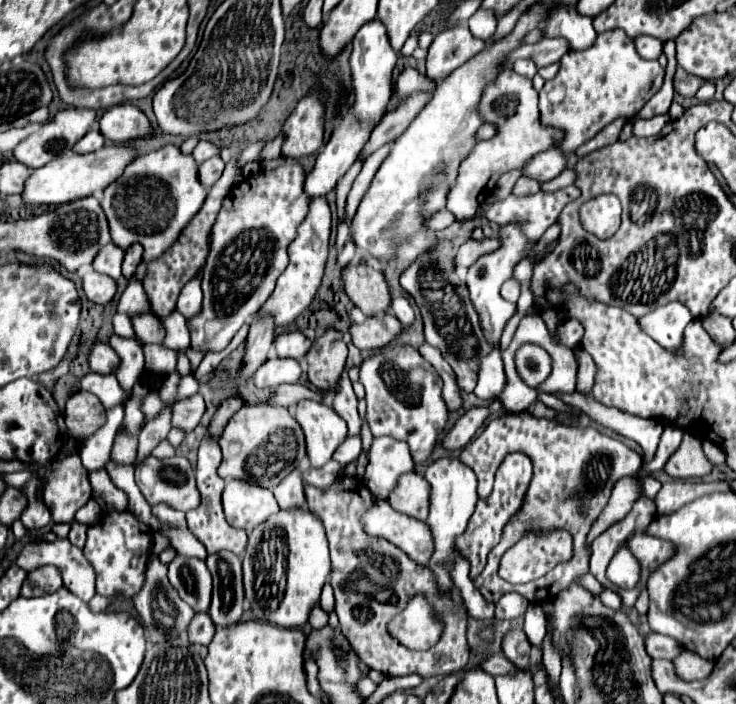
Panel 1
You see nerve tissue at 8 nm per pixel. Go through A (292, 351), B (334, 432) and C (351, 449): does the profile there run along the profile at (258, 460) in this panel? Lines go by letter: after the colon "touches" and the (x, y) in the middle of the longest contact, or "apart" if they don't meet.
A: apart
B: touches (302, 432)
C: apart

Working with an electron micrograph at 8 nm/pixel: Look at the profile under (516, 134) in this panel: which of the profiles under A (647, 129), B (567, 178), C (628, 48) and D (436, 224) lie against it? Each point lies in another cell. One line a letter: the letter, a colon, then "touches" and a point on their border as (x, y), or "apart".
A: apart
B: apart
C: touches (546, 125)
D: touches (451, 213)

